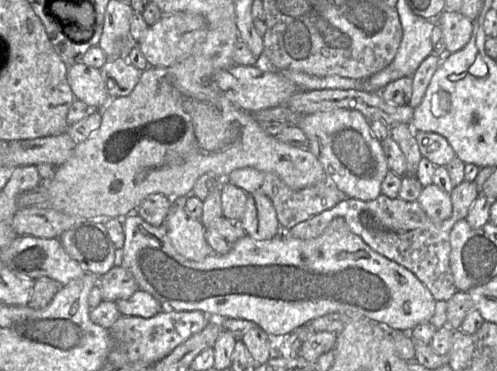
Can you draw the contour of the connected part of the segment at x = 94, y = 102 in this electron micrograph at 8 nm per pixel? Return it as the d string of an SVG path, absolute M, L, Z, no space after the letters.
M77 62L68 67L68 83L76 99L102 110L111 100L100 69Z

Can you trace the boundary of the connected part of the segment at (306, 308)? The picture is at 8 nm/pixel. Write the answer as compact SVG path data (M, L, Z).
M137 214L122 220L125 243L118 252L117 265L134 277L139 290L153 296L162 307L170 307L176 312L202 311L211 314L213 319L248 320L276 337L288 337L310 321L332 313L345 314L352 320L368 318L404 333L419 324L431 322L435 314L436 300L428 288L412 272L372 250L350 231L341 217L335 218L317 238L303 240L285 232L270 240L255 241L246 234L228 253L213 252L200 261L181 256L160 227L148 224Z

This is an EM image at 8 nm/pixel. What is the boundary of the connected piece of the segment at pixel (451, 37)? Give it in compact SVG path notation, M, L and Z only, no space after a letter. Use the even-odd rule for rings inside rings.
M444 10L435 23L442 29L446 54L463 49L470 41L473 32L473 21L460 12Z

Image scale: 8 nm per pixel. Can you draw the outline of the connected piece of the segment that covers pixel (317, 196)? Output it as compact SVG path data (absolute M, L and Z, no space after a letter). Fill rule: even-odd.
M252 167L238 168L228 176L229 183L242 188L246 193L261 192L269 197L276 210L277 218L284 231L288 231L297 224L313 216L329 210L348 196L339 190L329 179L301 190L288 187L277 175L260 171Z

